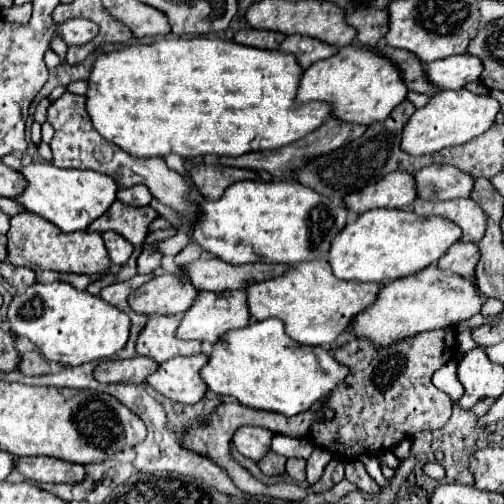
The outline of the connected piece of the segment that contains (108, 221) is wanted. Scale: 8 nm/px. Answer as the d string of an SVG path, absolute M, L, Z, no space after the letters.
M115 201L99 219L95 219L87 231L91 233L105 233L105 231L115 231L123 235L129 243L133 245L143 245L147 233L149 233L149 223L157 219L157 211L151 207L129 207L119 201Z

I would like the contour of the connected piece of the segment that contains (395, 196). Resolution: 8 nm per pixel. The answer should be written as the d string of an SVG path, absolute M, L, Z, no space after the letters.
M395 171L385 175L385 179L377 183L371 183L359 191L345 195L343 203L347 211L353 213L363 213L375 207L401 209L415 201L415 193L417 191L413 191L413 175L405 171Z

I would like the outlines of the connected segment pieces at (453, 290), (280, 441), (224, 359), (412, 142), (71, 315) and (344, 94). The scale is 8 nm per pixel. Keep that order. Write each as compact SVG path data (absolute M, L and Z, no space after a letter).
M437 265L425 267L409 279L397 279L397 283L387 283L381 287L379 297L367 309L353 317L349 329L357 339L365 339L377 349L387 349L393 343L415 337L423 331L433 331L441 327L453 327L481 311L483 295L473 285L471 279L461 279L459 275L449 275Z
M275 435L271 441L271 449L283 457L303 457L303 459L307 459L313 453L313 445L307 443L307 439L287 435Z
M265 319L221 335L199 377L219 397L233 397L243 407L293 417L327 397L333 383L345 377L345 367L339 367L327 349L293 343L279 319Z
M469 89L439 91L437 95L433 95L429 99L429 103L425 107L417 109L411 115L411 119L407 121L407 125L403 127L401 149L411 157L421 157L421 155L437 153L445 147L463 145L463 143L479 137L481 133L485 133L493 125L497 113L499 113L499 103L491 95L479 97L479 95L471 93Z
M33 283L21 295L17 293L7 309L7 321L13 335L27 337L47 361L65 367L107 359L121 351L129 339L129 317L87 291L79 291L69 283Z
M349 45L341 47L333 59L313 63L309 71L303 71L295 101L299 105L323 101L331 107L331 115L343 123L371 125L375 121L387 119L389 113L405 99L405 95L405 83L397 79L397 71L393 71L393 67L389 67L381 55L373 55L373 51L365 47Z

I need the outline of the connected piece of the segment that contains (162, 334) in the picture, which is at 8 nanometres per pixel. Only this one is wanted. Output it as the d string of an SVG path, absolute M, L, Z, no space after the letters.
M151 315L141 329L135 353L153 359L155 363L163 363L165 359L177 357L177 355L197 355L201 353L201 343L193 341L181 341L173 339L173 331L177 329L177 323L181 321L181 315Z

